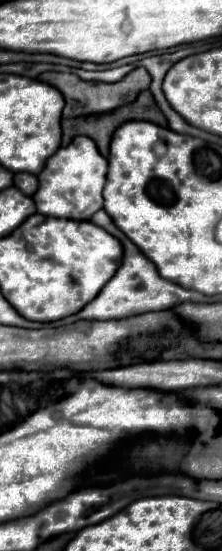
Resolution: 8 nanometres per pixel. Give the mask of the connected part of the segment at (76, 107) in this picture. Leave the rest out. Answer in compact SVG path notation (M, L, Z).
M133 69L127 77L123 77L117 83L93 83L93 81L83 81L73 73L41 73L39 75L41 81L57 87L63 97L65 97L65 109L63 109L63 117L85 117L85 115L93 115L93 113L105 113L111 111L109 107L121 107L127 105L131 101L135 101L135 97L139 95L139 91L147 89L151 83L151 77L147 75L139 75L139 69Z

